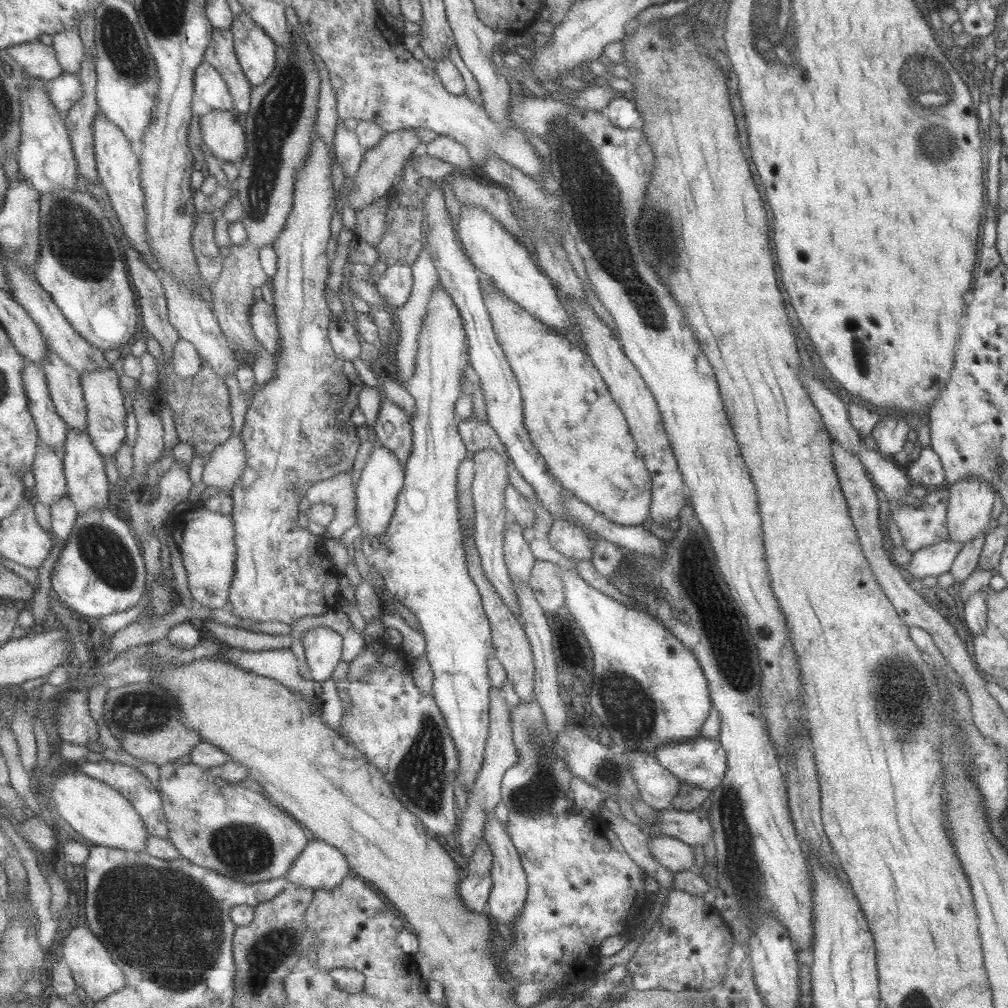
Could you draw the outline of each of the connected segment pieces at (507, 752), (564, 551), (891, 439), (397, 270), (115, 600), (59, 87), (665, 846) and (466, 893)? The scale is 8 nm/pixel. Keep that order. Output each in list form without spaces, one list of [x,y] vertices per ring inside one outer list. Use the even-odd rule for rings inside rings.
[[[492,687],[490,694],[490,732],[486,748],[486,759],[484,767],[479,773],[479,779],[475,783],[475,789],[471,791],[470,799],[467,802],[465,811],[461,814],[460,826],[455,836],[455,842],[461,855],[468,862],[475,856],[479,845],[484,842],[485,827],[488,825],[488,814],[492,813],[502,800],[502,784],[506,772],[520,763],[519,753],[515,740],[513,740],[513,726],[511,726],[512,708],[507,704],[504,691],[497,687]]]
[[[556,522],[555,526],[552,528],[552,533],[548,536],[548,541],[551,546],[567,559],[590,560],[594,540],[590,538],[589,532],[585,532],[585,529],[584,527],[581,527],[581,524],[573,522]]]
[[[885,414],[885,418],[880,418],[873,426],[870,437],[874,440],[874,450],[881,455],[893,456],[903,448],[906,440],[907,424],[905,420],[891,418]]]
[[[405,263],[382,269],[376,282],[382,300],[395,308],[409,302],[414,286],[413,269]]]
[[[112,508],[81,513],[50,576],[52,588],[63,605],[85,618],[96,617],[100,620],[104,616],[125,612],[133,608],[145,592],[148,572],[141,546],[142,540],[136,536],[130,522],[121,520]]]
[[[65,72],[59,78],[45,83],[53,102],[65,117],[84,97],[84,84],[79,74]]]
[[[655,835],[648,837],[651,858],[672,873],[694,868],[693,847],[671,838],[671,836]]]
[[[492,874],[465,876],[458,886],[459,896],[462,898],[464,905],[469,910],[481,914],[490,904],[492,888]]]

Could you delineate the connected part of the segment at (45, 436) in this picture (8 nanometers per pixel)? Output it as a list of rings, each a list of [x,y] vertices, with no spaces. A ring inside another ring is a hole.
[[[28,360],[23,376],[25,390],[40,432],[41,442],[55,448],[64,456],[64,444],[70,428],[65,419],[57,412],[56,404],[51,398],[44,367]]]

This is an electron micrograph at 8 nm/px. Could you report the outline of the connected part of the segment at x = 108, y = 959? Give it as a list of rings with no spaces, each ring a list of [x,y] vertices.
[[[87,926],[75,928],[73,932],[70,932],[64,939],[59,952],[62,956],[61,960],[71,967],[78,986],[86,991],[87,1000],[93,1002],[95,1006],[110,995],[123,990],[127,984],[124,970],[116,963],[112,952],[109,952],[100,936],[95,936],[95,932]]]

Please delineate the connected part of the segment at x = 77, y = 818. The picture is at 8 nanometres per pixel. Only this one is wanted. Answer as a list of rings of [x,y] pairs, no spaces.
[[[74,767],[56,776],[52,798],[58,814],[86,840],[98,846],[147,853],[146,842],[151,836],[146,831],[144,820],[133,803],[111,785]]]

